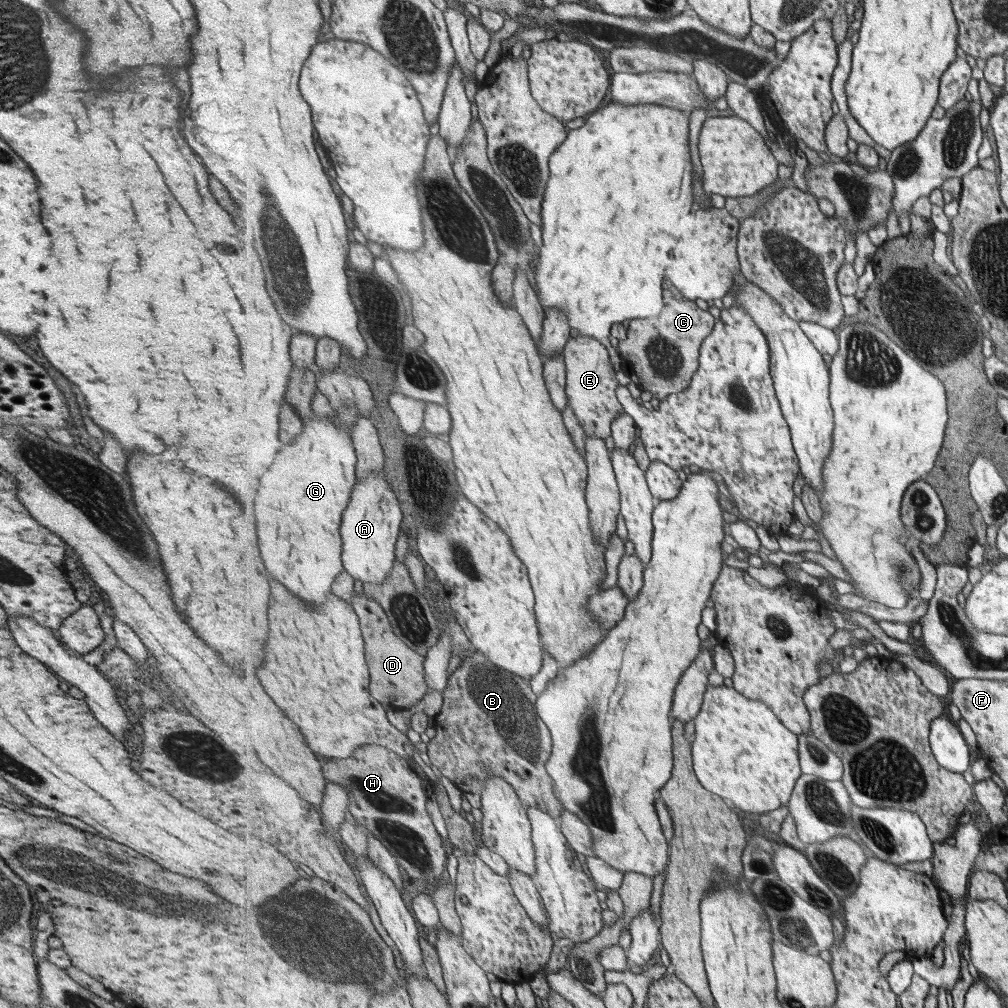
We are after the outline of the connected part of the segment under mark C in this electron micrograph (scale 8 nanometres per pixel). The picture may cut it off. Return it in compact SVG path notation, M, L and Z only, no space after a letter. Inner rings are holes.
M670 280L664 282L664 298L666 305L660 314L656 315L655 328L657 328L657 332L653 334L651 328L645 330L647 332L647 340L651 338L651 342L643 342L643 330L637 330L637 332L631 334L629 327L628 337L625 340L620 340L618 345L619 356L629 363L631 375L634 379L639 382L643 390L648 391L661 402L673 394L683 393L691 386L691 380L693 380L700 366L703 341L710 336L717 323L713 314L710 314L707 310L701 310L694 301L689 300L679 291Z

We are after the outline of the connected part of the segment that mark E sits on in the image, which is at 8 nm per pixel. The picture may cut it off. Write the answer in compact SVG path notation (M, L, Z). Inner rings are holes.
M578 334L571 337L564 348L565 364L567 364L567 400L568 406L575 409L575 414L581 421L588 438L612 437L613 421L625 413L622 403L619 402L619 380L609 350L599 339L589 335Z

